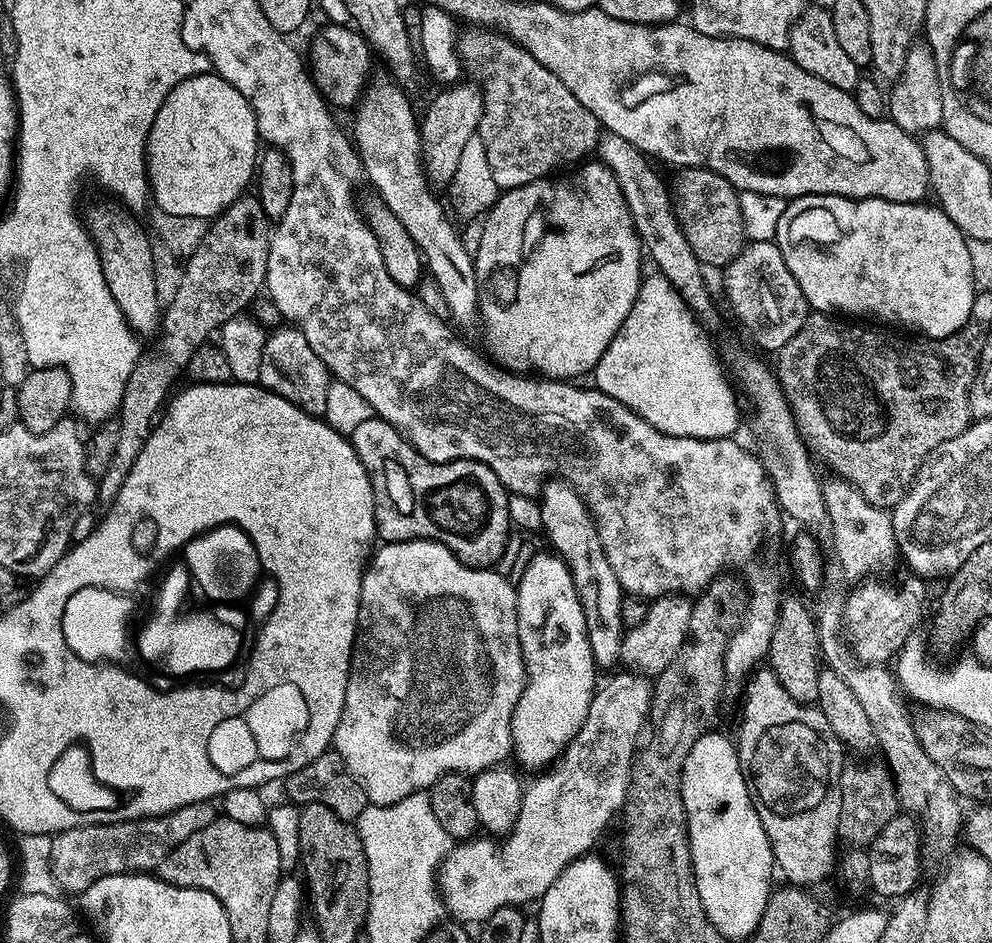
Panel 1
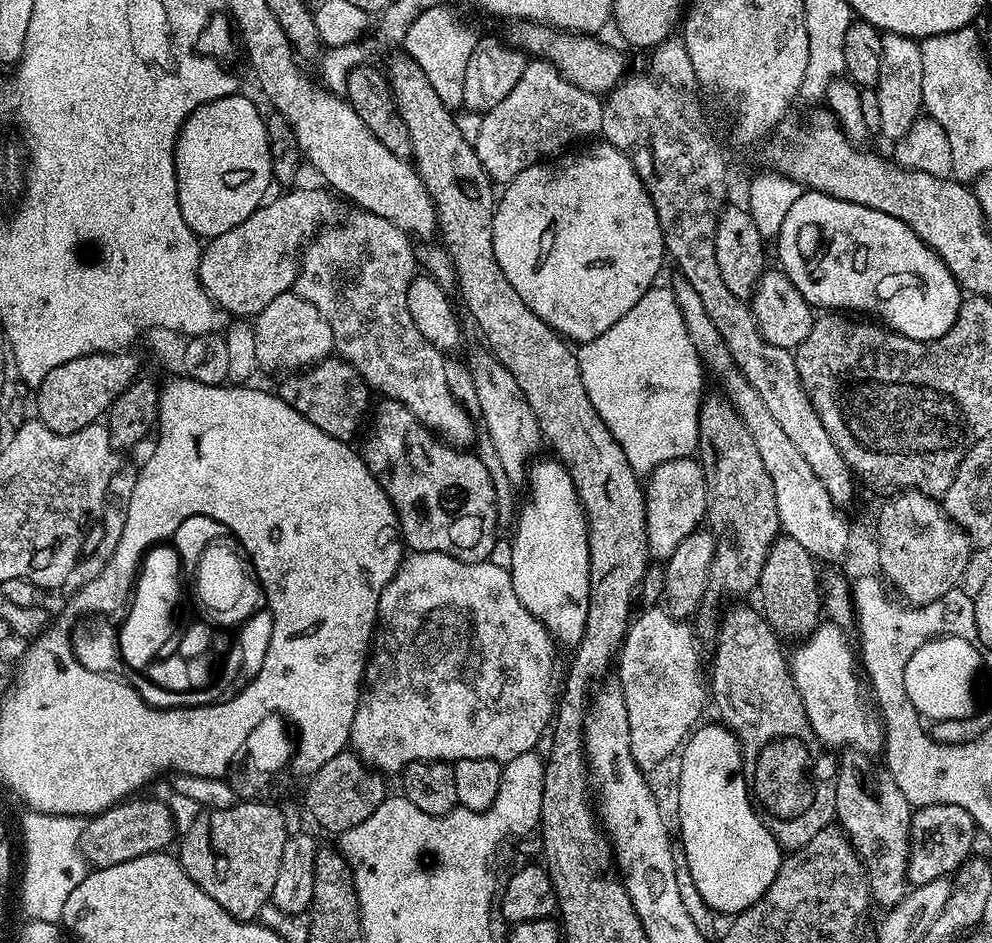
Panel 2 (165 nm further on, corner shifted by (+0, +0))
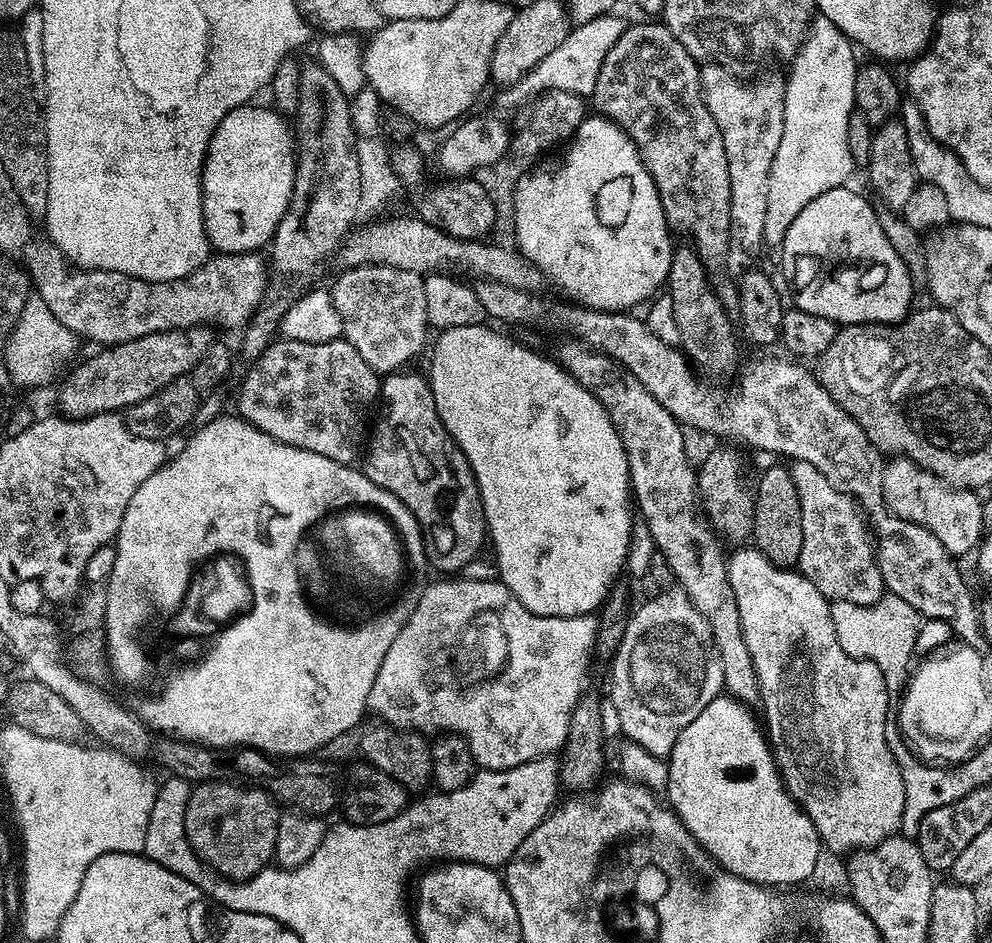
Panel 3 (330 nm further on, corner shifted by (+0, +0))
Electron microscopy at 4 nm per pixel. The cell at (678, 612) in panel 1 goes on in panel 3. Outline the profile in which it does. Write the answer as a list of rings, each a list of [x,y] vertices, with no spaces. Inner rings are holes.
[[[716,448],[701,464],[698,464],[698,475],[696,477],[696,486],[698,489],[698,500],[702,505],[703,515],[706,517],[709,525],[717,533],[729,536],[732,540],[740,540],[736,542],[744,542],[752,535],[752,508],[756,505],[756,497],[754,495],[753,485],[748,484],[748,480],[744,477],[744,460],[732,448]]]

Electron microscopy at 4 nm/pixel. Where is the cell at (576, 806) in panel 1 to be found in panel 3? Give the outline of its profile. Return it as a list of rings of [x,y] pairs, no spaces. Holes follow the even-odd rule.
[[[671,587],[650,597],[636,613],[633,611],[627,617],[624,636],[611,657],[610,699],[618,708],[623,735],[631,743],[646,746],[650,754],[665,758],[674,750],[678,734],[682,734],[682,730],[686,730],[686,726],[690,726],[690,722],[694,722],[694,718],[698,718],[698,714],[702,714],[702,710],[706,710],[706,706],[725,691],[724,667],[706,618],[698,614],[684,588]]]

